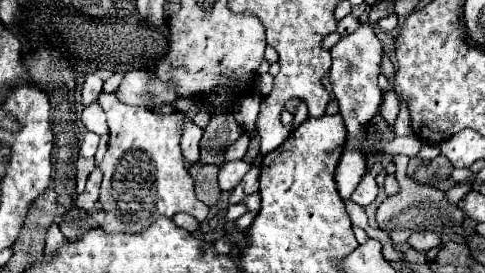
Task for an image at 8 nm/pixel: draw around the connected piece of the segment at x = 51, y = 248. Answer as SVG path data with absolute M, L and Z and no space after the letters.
M52 225L52 227L48 229L48 233L46 233L46 251L44 251L46 257L54 255L64 243L66 243L66 237L62 235L60 227L58 227L58 225Z

